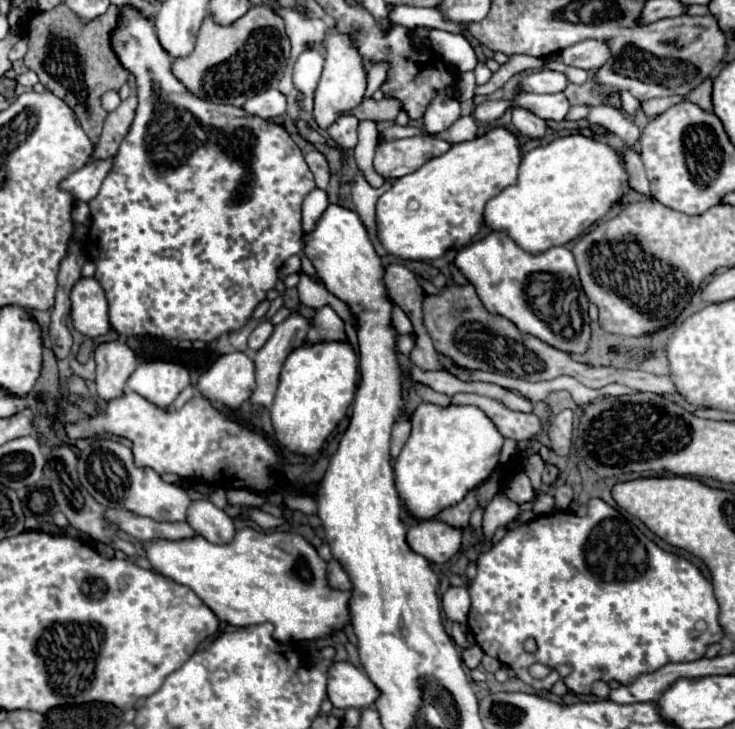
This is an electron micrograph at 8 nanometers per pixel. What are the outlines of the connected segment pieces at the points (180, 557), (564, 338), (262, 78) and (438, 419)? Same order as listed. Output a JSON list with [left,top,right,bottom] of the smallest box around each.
[[147,528,351,642],[455,230,591,352],[173,4,291,106],[395,404,505,520]]

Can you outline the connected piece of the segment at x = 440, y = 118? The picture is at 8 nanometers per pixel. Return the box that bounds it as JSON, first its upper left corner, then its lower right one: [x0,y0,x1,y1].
[423,94,461,136]

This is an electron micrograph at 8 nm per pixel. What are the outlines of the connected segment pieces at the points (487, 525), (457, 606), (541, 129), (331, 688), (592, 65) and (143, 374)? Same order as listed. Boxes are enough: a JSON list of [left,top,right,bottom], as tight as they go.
[[483,492,519,542],[443,586,469,624],[513,106,547,138],[327,662,379,708],[557,40,611,70],[127,360,189,408]]

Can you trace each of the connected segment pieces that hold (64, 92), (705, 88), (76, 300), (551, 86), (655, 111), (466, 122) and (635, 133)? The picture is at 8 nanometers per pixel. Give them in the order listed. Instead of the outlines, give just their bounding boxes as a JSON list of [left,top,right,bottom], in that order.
[[25,4,129,144],[689,80,711,112],[71,278,109,338],[519,70,569,94],[643,98,683,118],[437,116,477,144],[587,104,641,146]]

